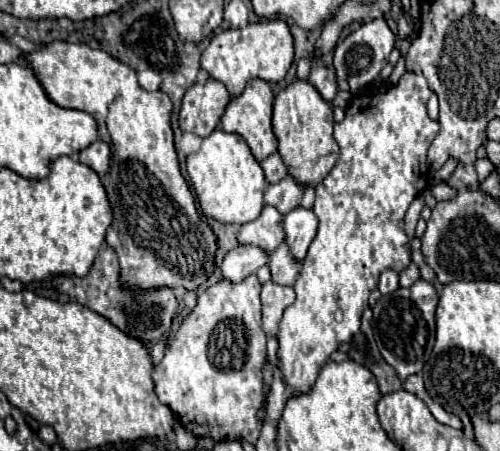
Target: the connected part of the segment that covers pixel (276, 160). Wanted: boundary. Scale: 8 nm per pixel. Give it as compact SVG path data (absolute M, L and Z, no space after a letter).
M278 151L268 155L264 161L260 161L260 165L264 169L264 175L266 175L268 183L278 183L280 179L284 179L288 175L288 167L284 165L282 155Z

